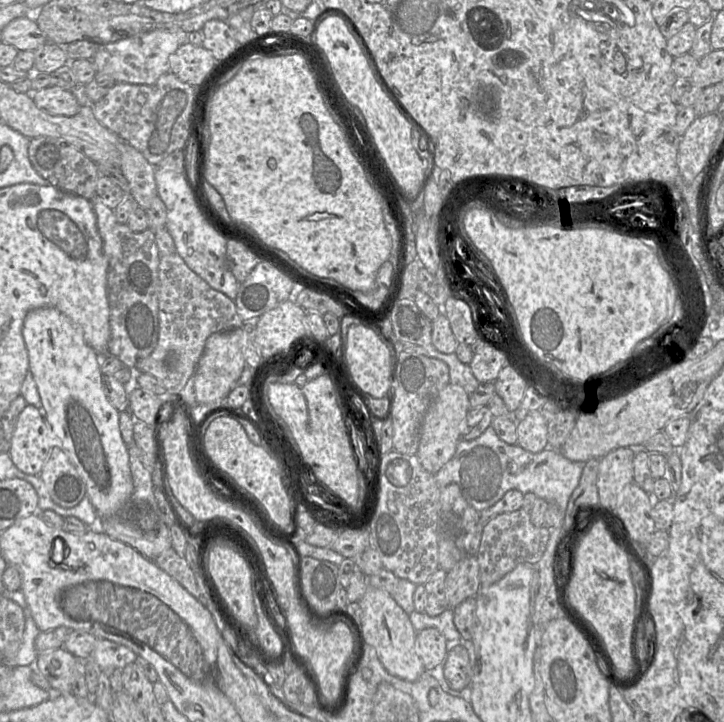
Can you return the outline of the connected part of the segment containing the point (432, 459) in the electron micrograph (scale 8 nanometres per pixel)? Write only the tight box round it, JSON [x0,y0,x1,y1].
[417,383,471,474]

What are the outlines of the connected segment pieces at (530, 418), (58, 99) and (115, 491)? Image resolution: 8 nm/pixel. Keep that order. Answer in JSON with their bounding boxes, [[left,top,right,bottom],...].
[[517,410,548,453],[31,86,81,116],[22,307,133,516]]

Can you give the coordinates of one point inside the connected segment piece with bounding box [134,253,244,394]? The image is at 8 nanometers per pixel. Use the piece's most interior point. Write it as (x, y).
(189, 310)

